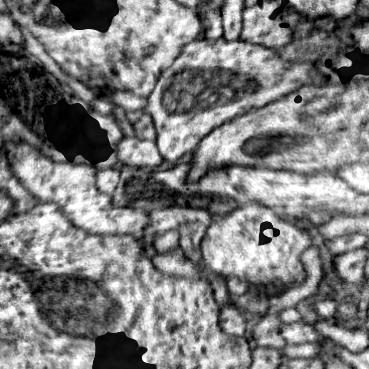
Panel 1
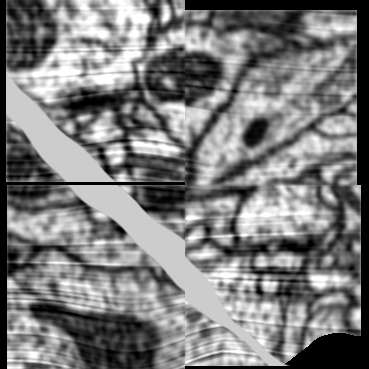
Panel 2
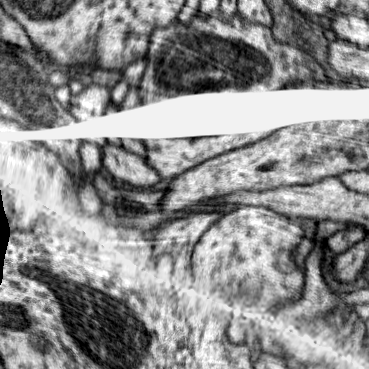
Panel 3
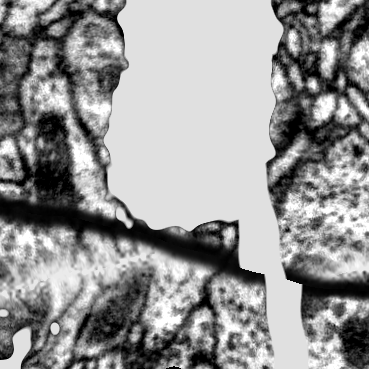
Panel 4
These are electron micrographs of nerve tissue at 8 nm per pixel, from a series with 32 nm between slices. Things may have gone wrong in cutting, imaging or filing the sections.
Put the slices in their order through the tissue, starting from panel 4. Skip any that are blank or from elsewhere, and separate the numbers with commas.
4, 3, 2, 1

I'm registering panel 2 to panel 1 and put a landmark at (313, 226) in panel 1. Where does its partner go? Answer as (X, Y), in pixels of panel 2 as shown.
(311, 180)

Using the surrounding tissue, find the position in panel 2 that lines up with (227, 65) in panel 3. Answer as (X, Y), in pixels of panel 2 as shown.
(187, 79)

